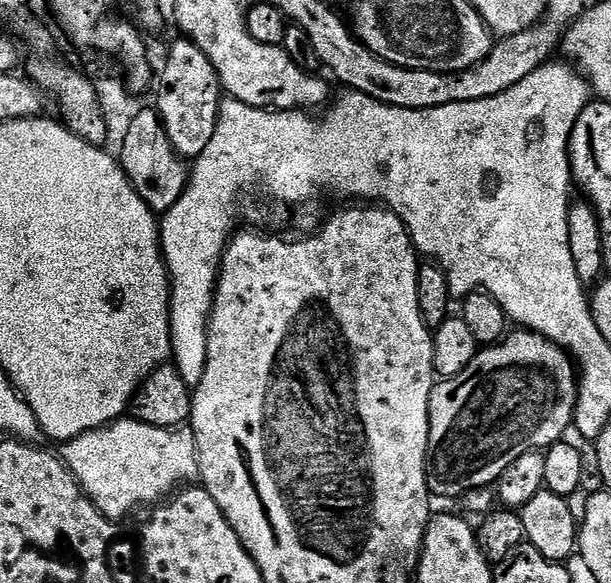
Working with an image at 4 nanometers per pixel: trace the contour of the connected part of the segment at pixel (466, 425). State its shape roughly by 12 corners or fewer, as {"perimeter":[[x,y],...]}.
{"perimeter":[[512,332],[442,382],[427,488],[458,499],[572,428],[571,357]]}

